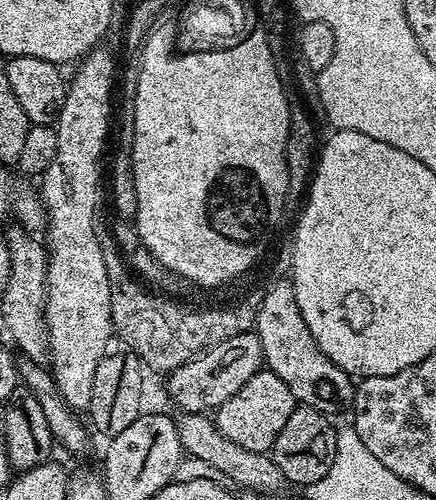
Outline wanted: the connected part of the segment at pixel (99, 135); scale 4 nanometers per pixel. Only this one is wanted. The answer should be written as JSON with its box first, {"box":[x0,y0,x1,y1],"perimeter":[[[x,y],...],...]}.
{"box":[40,48,114,412],"perimeter":[[[95,48],[77,63],[78,71],[74,74],[74,79],[69,79],[66,88],[66,99],[62,105],[62,111],[58,113],[56,129],[58,132],[58,143],[56,144],[56,157],[52,164],[40,176],[40,197],[42,206],[46,210],[46,229],[44,231],[44,242],[48,247],[48,257],[46,260],[46,331],[50,337],[50,356],[49,365],[56,382],[56,388],[60,390],[60,396],[73,410],[82,412],[89,407],[92,400],[92,380],[96,380],[96,368],[100,360],[105,358],[108,353],[110,338],[112,342],[112,327],[110,325],[110,293],[108,292],[108,271],[104,269],[104,255],[100,253],[100,243],[96,241],[96,219],[94,219],[94,209],[98,206],[98,185],[102,182],[102,153],[106,150],[106,137],[110,134],[110,81],[114,78],[114,58],[103,48]]]}

